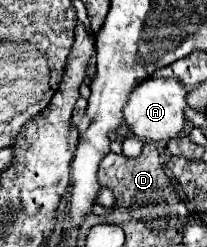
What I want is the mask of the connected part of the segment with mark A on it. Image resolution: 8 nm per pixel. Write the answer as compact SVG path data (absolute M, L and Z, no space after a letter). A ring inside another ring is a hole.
M146 80L140 86L136 86L124 106L124 122L128 128L140 138L150 142L170 140L178 136L184 128L184 108L186 108L186 88L178 80Z

